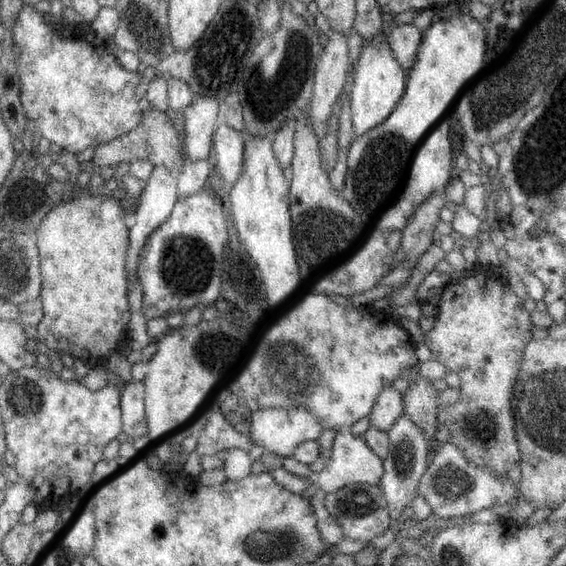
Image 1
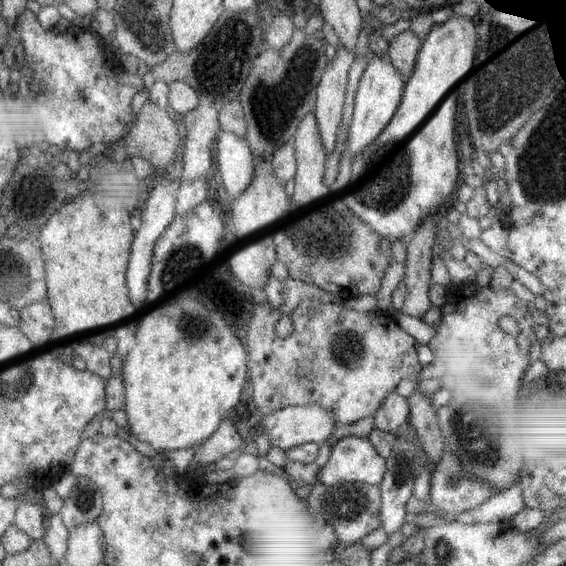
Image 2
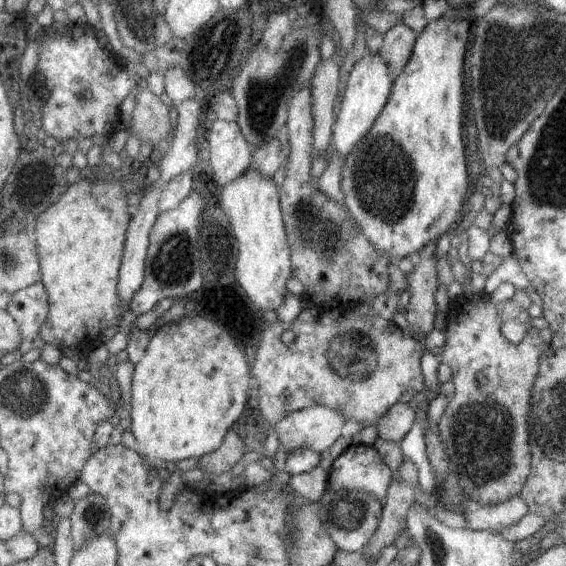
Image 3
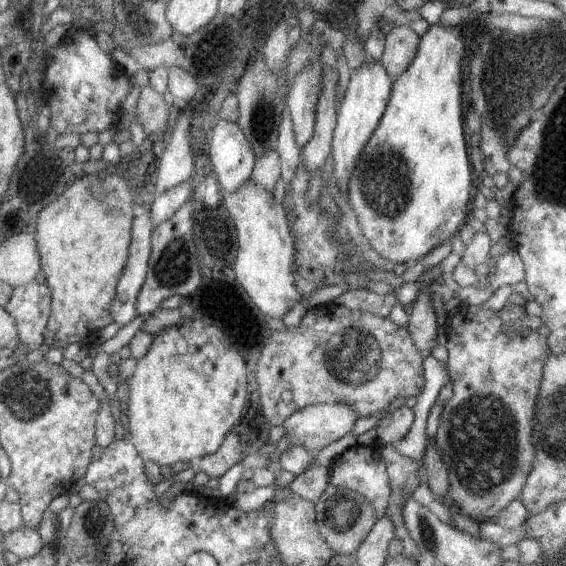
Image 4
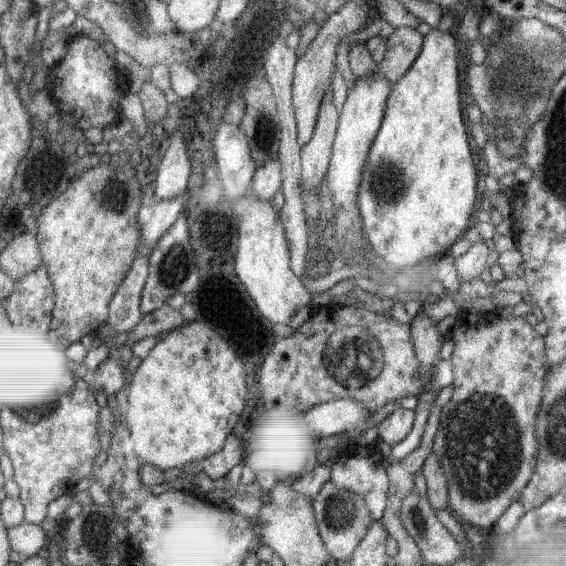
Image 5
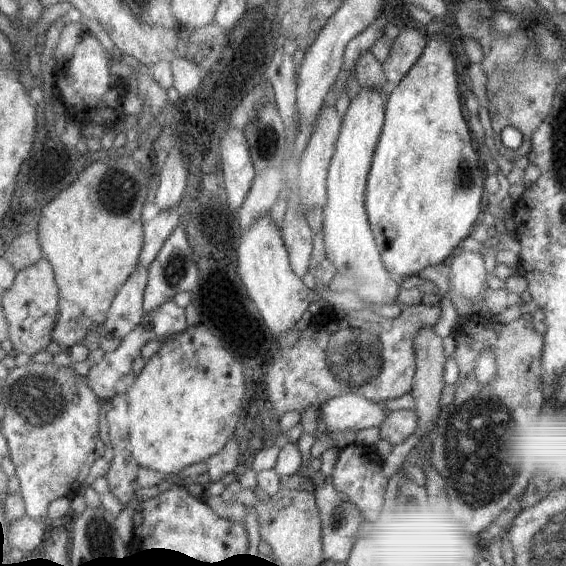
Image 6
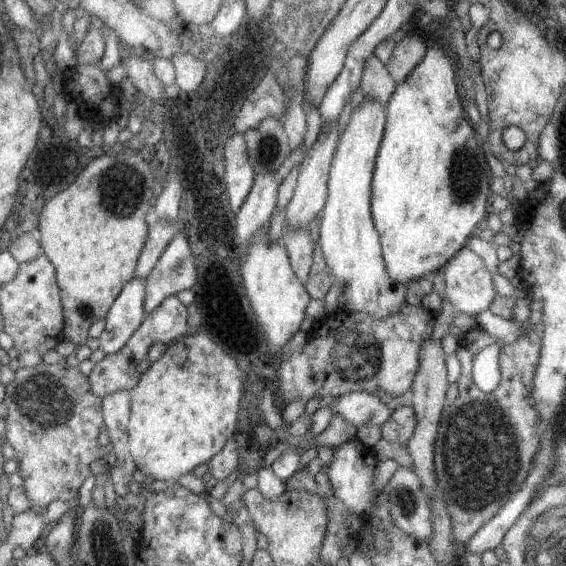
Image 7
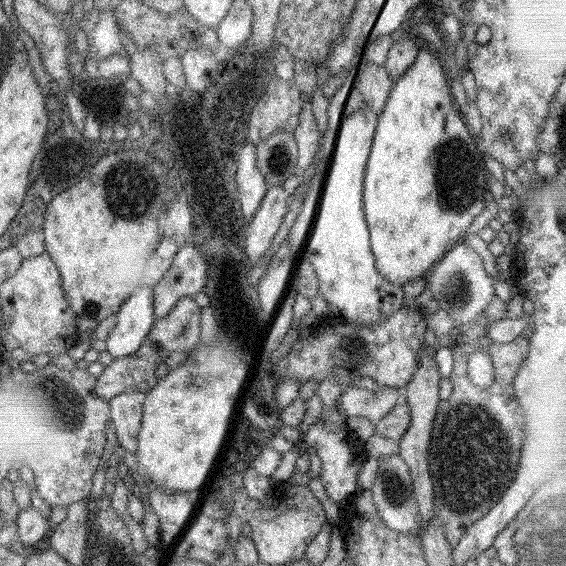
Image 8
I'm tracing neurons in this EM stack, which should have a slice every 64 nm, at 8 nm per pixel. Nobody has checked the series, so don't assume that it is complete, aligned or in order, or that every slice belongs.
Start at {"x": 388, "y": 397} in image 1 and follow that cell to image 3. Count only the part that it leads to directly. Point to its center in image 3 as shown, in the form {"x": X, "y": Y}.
{"x": 393, "y": 425}

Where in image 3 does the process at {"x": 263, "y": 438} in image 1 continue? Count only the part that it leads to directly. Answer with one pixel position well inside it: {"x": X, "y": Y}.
{"x": 316, "y": 429}

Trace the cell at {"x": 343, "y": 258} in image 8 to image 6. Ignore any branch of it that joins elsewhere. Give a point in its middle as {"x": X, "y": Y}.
{"x": 348, "y": 241}

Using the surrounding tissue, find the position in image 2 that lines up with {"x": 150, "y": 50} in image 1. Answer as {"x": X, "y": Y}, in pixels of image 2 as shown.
{"x": 150, "y": 52}

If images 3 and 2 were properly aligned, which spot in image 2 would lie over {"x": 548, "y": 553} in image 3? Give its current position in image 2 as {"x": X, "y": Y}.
{"x": 546, "y": 549}

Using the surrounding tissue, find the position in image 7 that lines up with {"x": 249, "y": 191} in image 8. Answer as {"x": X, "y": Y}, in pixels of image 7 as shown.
{"x": 238, "y": 186}

